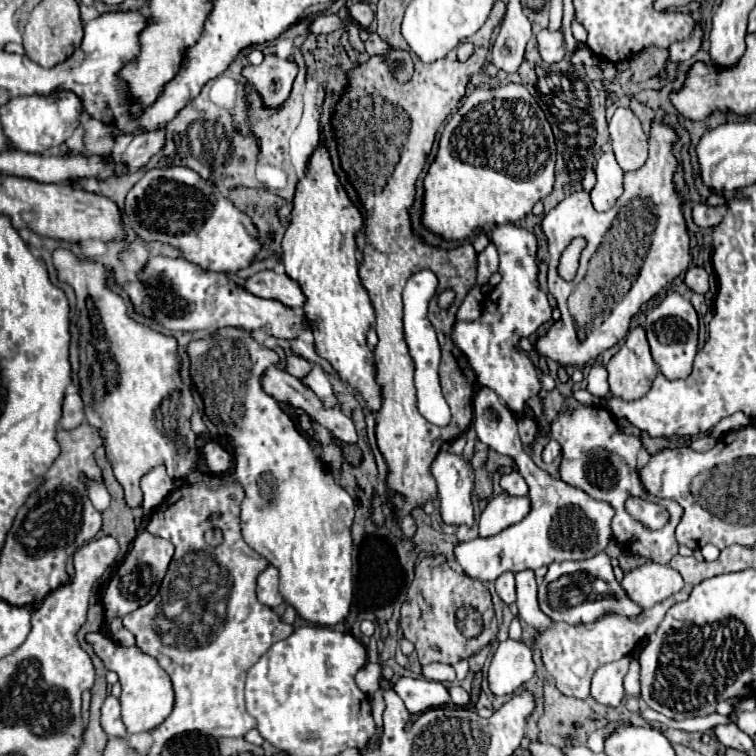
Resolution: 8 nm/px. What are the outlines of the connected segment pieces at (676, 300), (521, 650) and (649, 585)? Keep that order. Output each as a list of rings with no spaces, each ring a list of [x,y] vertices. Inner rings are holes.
[[[670,293],[654,311],[646,313],[646,321],[642,323],[642,327],[646,329],[646,337],[650,343],[650,351],[652,351],[652,359],[654,363],[660,367],[660,371],[668,377],[668,379],[684,379],[690,375],[692,371],[692,361],[698,349],[698,315],[696,309],[692,307],[692,303],[688,299],[684,299],[680,293]]]
[[[506,639],[498,645],[490,669],[488,685],[494,695],[512,695],[534,675],[532,651],[522,641]]]
[[[644,563],[628,571],[620,583],[634,603],[650,609],[654,603],[674,595],[682,589],[684,581],[678,571],[660,563]]]

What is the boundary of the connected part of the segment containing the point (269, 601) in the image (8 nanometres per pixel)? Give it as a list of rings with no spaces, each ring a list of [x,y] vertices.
[[[268,565],[260,575],[258,575],[258,583],[256,583],[256,595],[260,599],[260,603],[268,605],[268,607],[278,607],[284,599],[278,591],[278,569]]]

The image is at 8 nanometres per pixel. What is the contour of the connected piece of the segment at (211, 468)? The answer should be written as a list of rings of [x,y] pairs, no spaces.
[[[208,441],[204,445],[204,459],[208,465],[208,473],[224,475],[230,469],[232,455],[230,455],[230,451],[222,449],[222,445],[218,441]]]

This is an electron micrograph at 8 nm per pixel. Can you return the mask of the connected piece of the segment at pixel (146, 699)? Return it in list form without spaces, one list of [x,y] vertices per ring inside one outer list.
[[[88,633],[86,641],[94,647],[94,653],[102,659],[106,669],[116,671],[120,677],[122,721],[124,721],[128,733],[152,731],[156,725],[160,725],[174,707],[174,691],[172,691],[168,673],[158,665],[158,661],[154,657],[142,653],[138,647],[122,647],[102,633]]]

